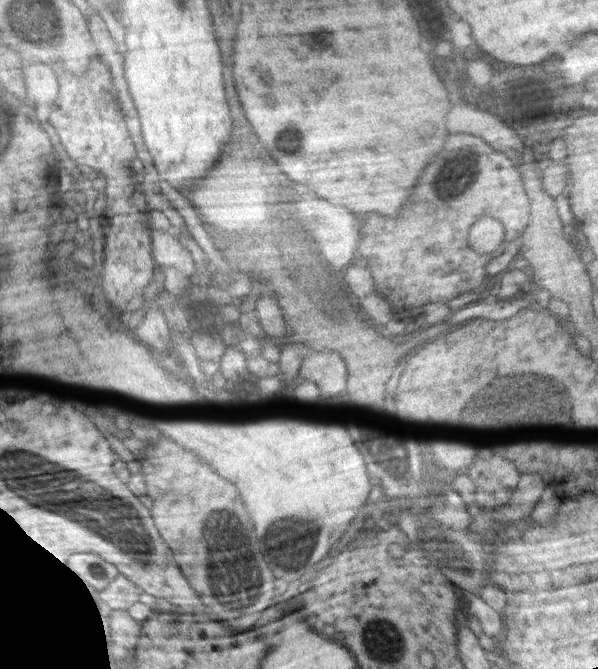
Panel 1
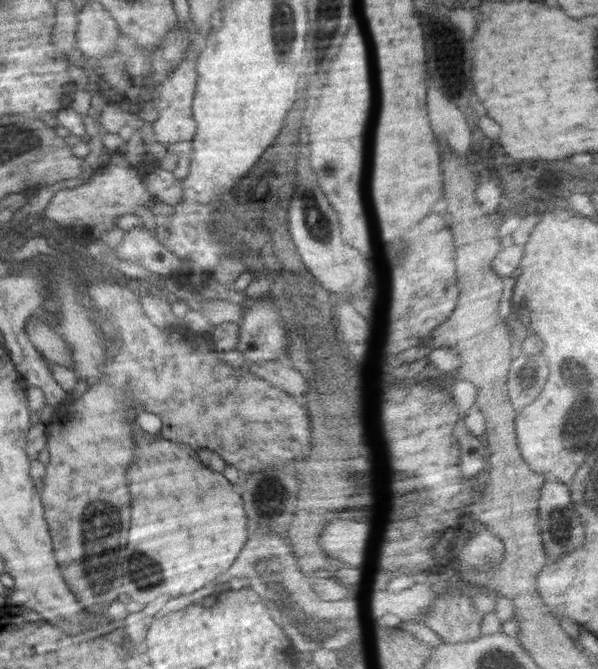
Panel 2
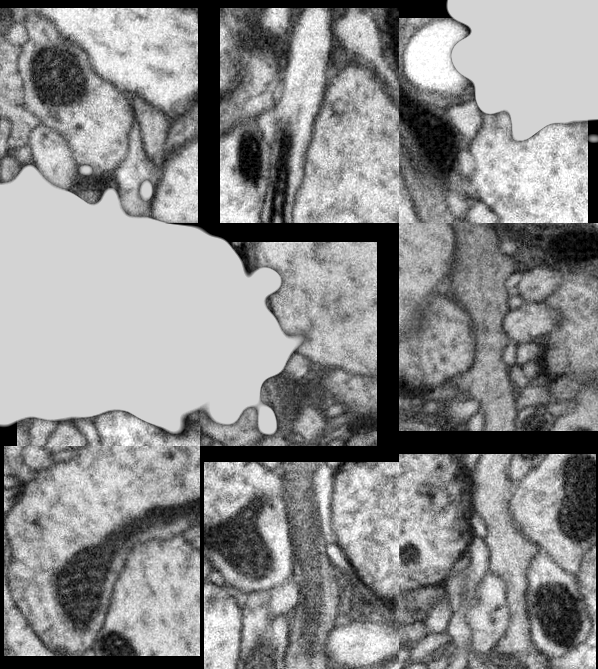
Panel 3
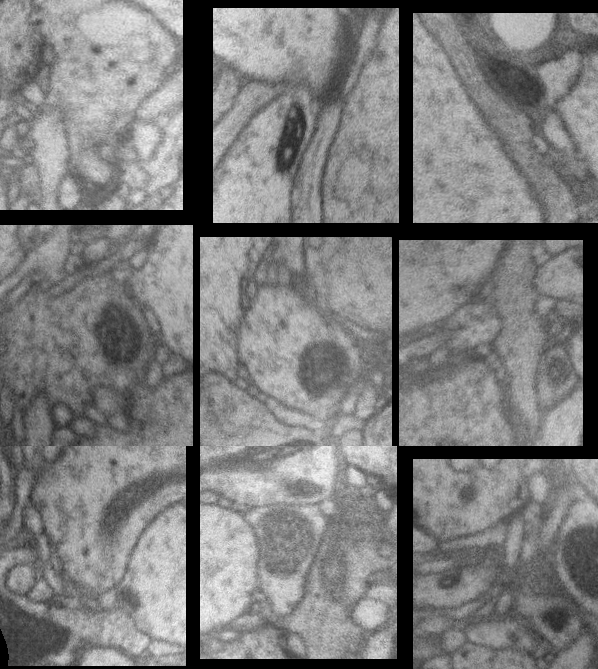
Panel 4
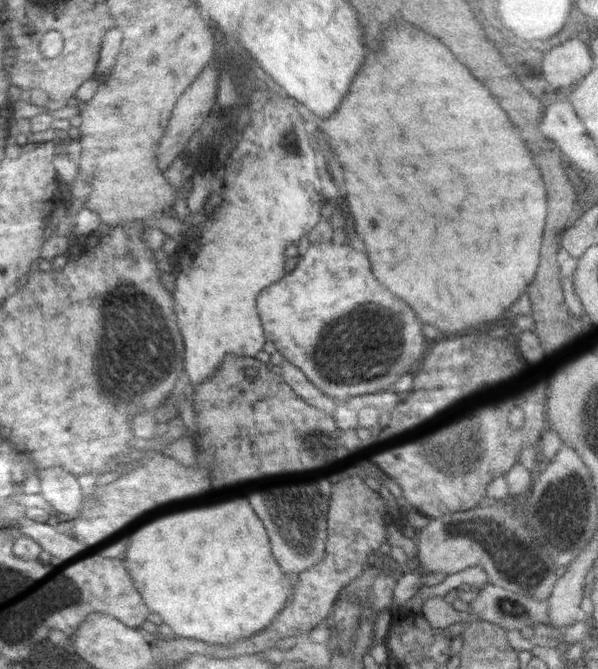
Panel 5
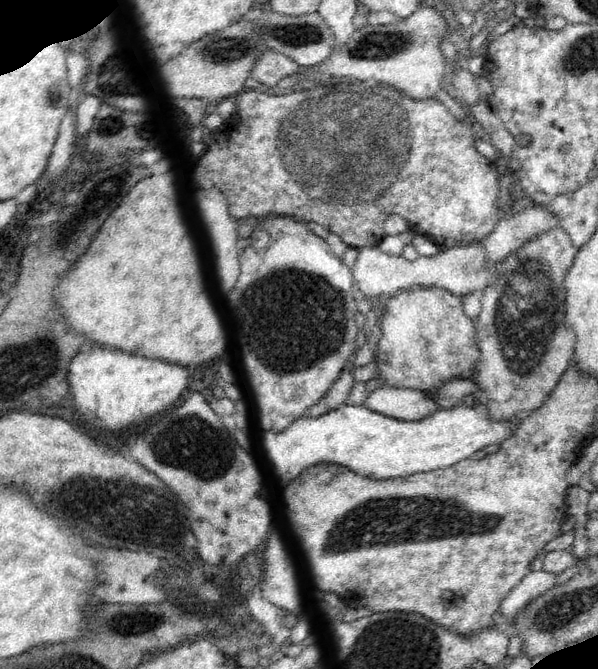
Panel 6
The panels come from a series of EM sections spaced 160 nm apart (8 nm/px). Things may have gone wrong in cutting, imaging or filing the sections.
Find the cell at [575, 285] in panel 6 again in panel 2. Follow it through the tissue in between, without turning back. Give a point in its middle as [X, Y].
[187, 526]

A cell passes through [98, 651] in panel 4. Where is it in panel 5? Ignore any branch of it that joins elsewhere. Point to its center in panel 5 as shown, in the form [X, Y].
[104, 642]

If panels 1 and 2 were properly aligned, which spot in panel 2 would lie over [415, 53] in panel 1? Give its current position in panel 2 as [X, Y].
[423, 112]

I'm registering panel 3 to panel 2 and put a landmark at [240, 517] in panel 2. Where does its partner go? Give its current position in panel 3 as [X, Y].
[228, 619]

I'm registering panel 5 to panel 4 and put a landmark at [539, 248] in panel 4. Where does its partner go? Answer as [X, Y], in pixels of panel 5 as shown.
[555, 256]

